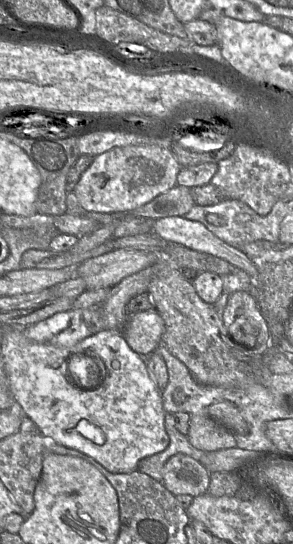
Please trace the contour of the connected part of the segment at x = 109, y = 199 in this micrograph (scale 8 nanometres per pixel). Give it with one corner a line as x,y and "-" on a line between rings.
156,145
116,147
93,157
73,192
87,212
128,212
150,202
177,185
181,166
169,148

